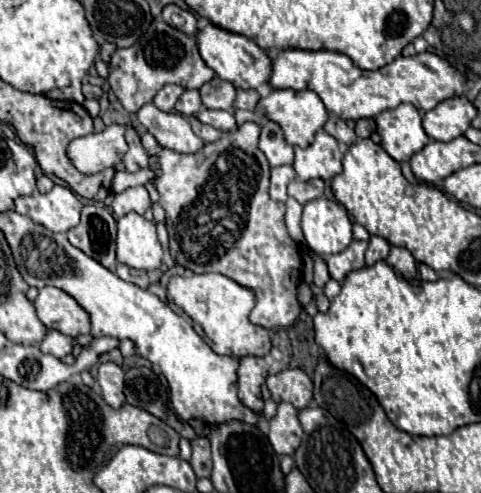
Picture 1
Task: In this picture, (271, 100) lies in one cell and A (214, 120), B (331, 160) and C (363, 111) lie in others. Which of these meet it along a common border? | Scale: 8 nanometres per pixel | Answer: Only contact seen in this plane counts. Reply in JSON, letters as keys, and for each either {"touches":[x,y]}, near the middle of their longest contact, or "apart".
{"A":"apart","B":{"touches":[311,142]},"C":{"touches":[306,89]}}

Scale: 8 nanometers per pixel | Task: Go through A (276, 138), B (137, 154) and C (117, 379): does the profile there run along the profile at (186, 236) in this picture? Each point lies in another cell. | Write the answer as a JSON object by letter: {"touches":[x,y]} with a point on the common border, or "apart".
{"A":{"touches":[259,147]},"B":{"touches":[143,146]},"C":"apart"}

